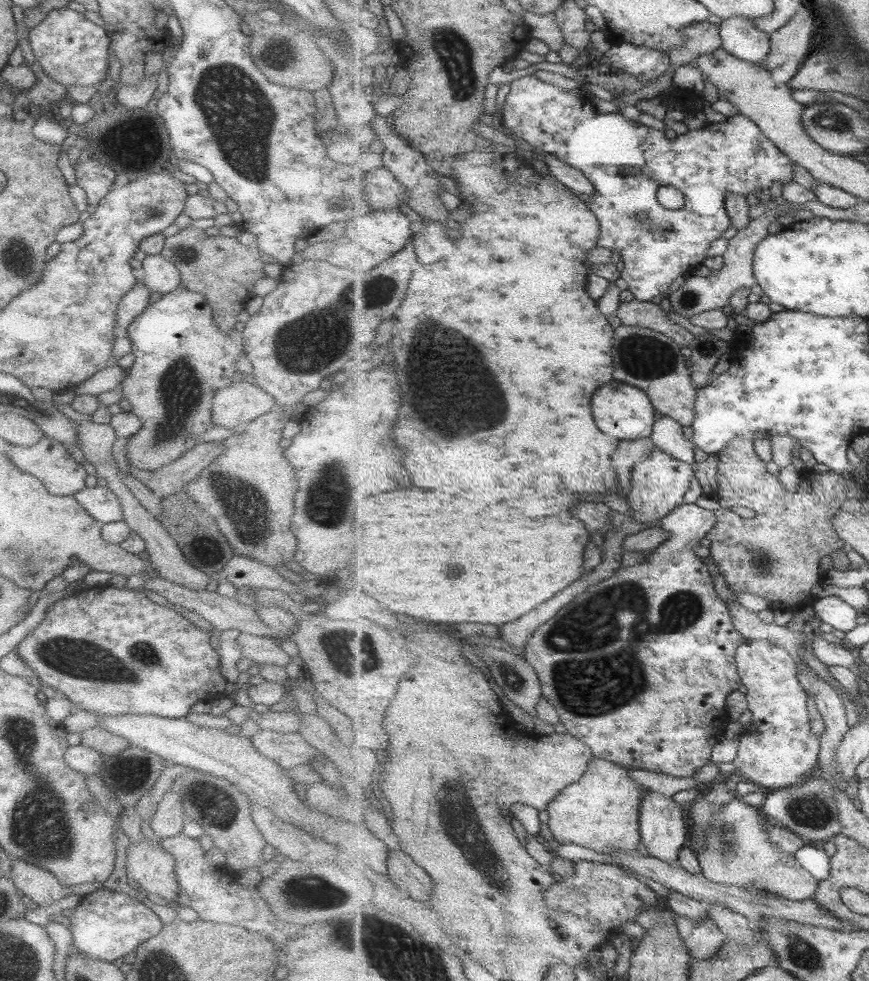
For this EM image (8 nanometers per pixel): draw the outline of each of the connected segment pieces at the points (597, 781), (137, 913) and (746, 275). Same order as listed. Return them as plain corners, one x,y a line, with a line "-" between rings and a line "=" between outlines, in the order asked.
595,757
581,781
566,787
550,803
550,829
562,844
576,843
604,854
612,854
614,849
639,850
643,841
642,802
649,791
631,776
629,767
=
106,888
98,889
81,897
80,902
74,908
74,914
69,917
71,922
71,932
73,938
73,948
86,958
96,958
96,960
106,960
112,963
117,958
122,958
126,954
134,952
142,942
156,936
162,930
163,923
160,917
150,909
150,904
142,903
135,897
130,897
126,893
112,891
=
770,209
764,216
752,220
748,224
748,228
742,229
735,237
731,238
729,247
724,254
725,264
720,271
712,272
708,277
691,275
669,298
675,315
686,322
687,319
708,310
718,310
718,308
728,306
732,302
734,294
756,286
758,279
755,275
755,258
758,246
771,235
768,229
774,220
783,219
778,210

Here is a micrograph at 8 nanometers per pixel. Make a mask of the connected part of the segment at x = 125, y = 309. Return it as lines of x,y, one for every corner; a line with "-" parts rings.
139,268
134,270
134,275
138,282
134,284
134,288
130,290
119,302
117,310
116,328
114,333
116,336
126,333
126,329
130,326
130,322
140,316
146,307
150,304
150,292
148,286
144,286
144,272

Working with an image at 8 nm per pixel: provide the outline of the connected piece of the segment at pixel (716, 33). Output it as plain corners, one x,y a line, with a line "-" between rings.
710,23
692,24
685,28
685,44
669,51
674,68
694,64
702,55
711,54
723,47
721,26

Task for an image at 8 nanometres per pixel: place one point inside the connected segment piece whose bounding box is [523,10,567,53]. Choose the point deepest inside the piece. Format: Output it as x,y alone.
546,27

